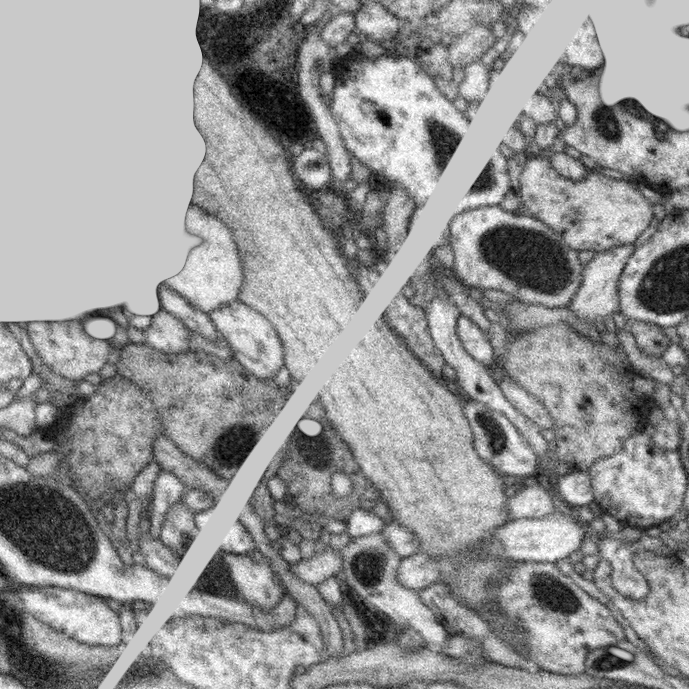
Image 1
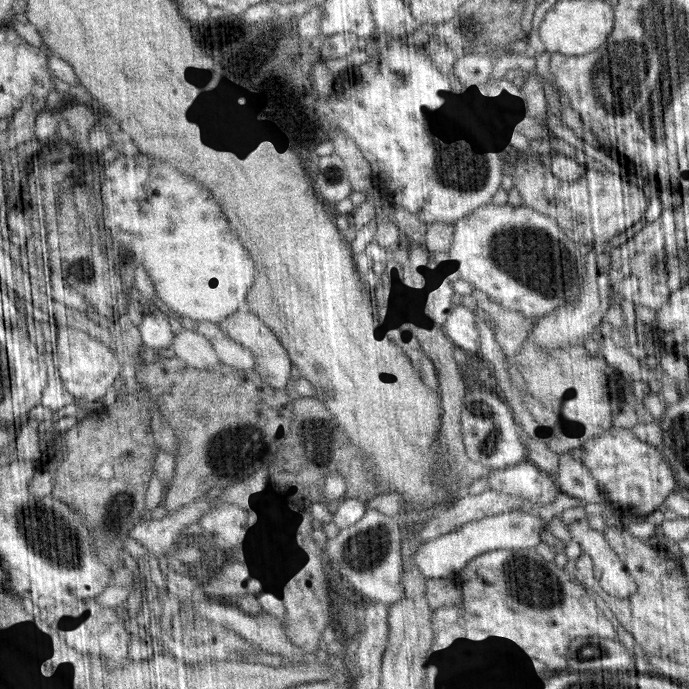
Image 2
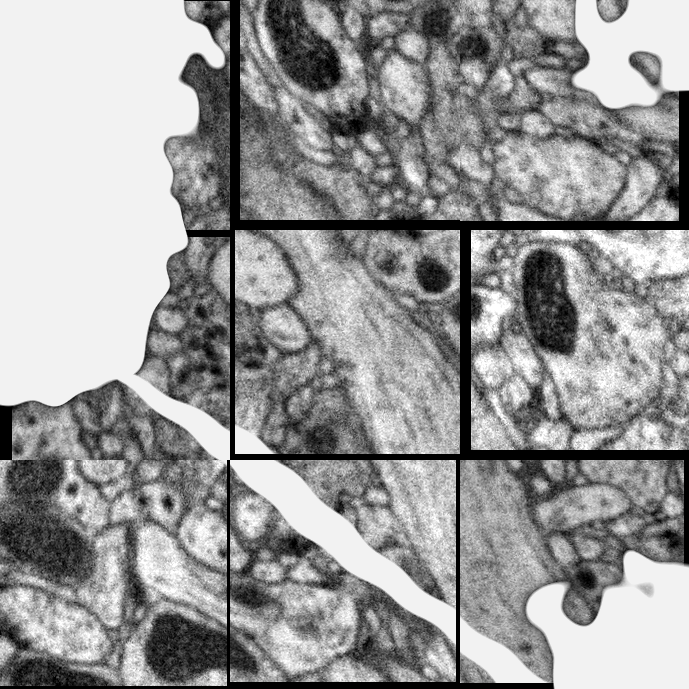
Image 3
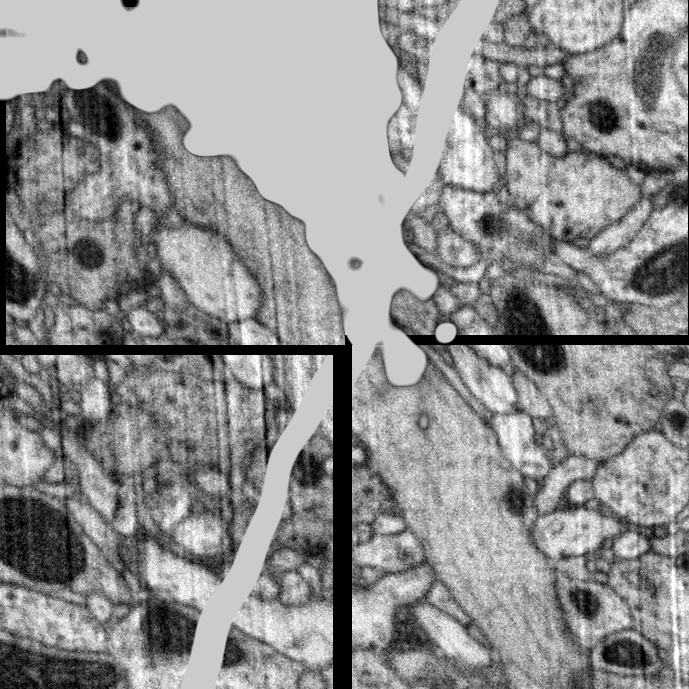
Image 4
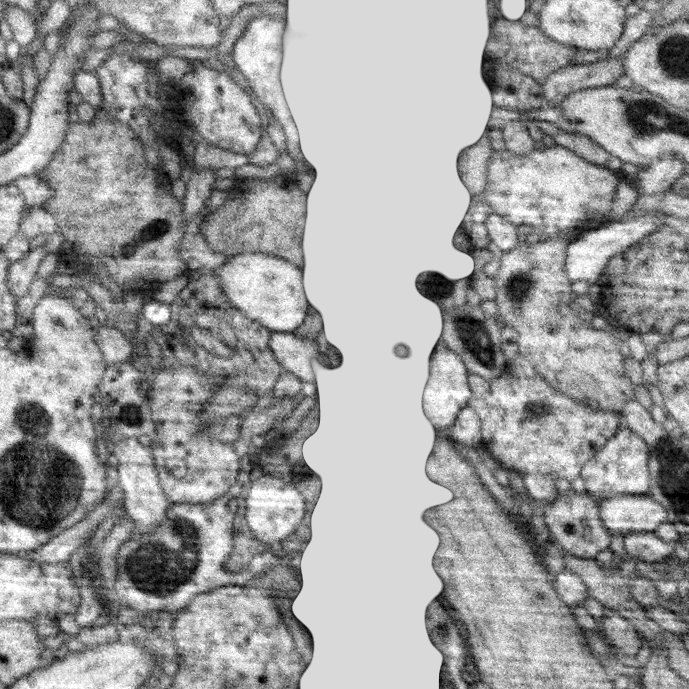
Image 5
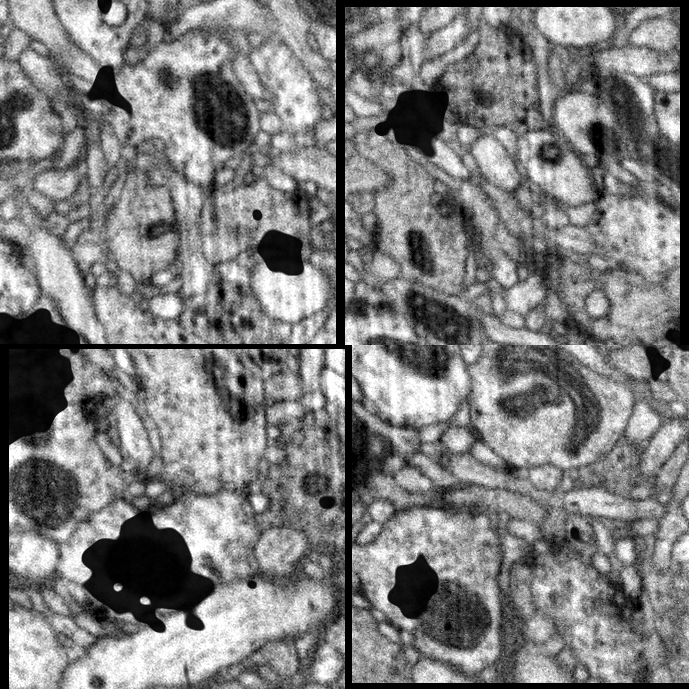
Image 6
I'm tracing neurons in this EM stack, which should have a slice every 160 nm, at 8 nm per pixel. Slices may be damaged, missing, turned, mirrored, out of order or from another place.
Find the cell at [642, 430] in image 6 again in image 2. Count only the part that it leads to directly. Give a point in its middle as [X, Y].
[633, 476]

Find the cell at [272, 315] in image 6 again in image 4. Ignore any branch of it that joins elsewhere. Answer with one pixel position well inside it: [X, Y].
[214, 281]

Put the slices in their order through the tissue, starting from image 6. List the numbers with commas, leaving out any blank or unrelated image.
6, 5, 3, 4, 1, 2

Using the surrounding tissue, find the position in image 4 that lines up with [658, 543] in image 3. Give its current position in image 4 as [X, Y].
[668, 567]

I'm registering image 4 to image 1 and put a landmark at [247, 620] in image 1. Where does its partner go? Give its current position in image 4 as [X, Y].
[240, 630]

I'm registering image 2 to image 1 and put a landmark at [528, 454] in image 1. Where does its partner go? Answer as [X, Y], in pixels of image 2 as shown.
[517, 447]

